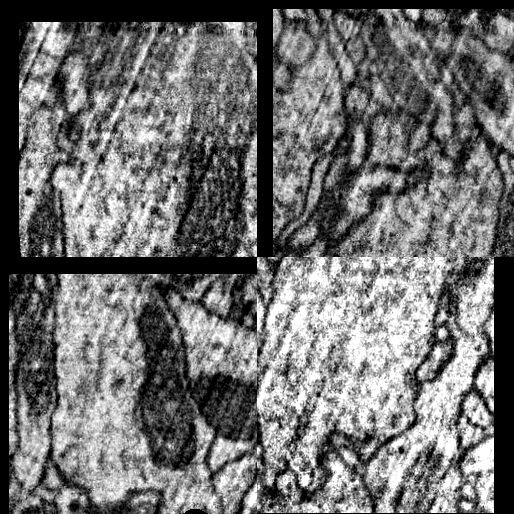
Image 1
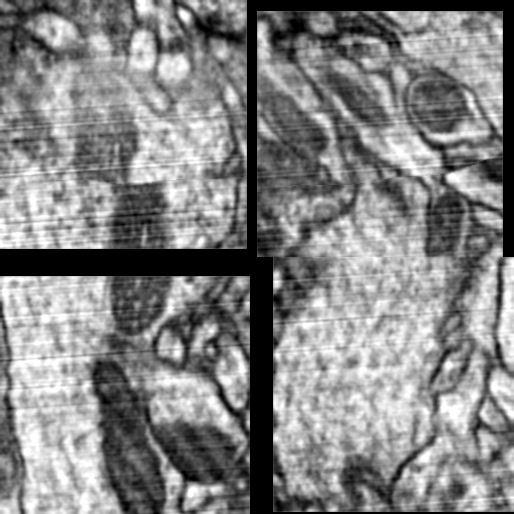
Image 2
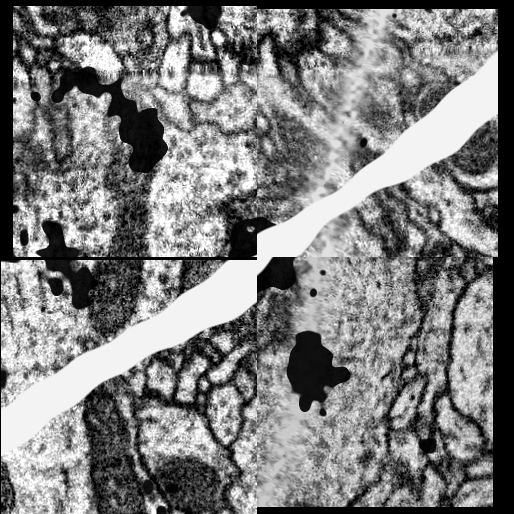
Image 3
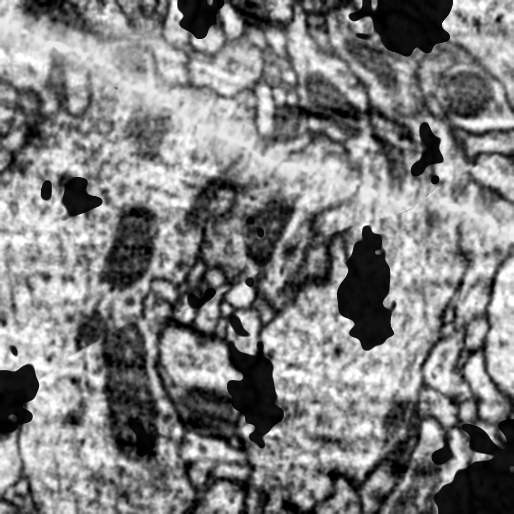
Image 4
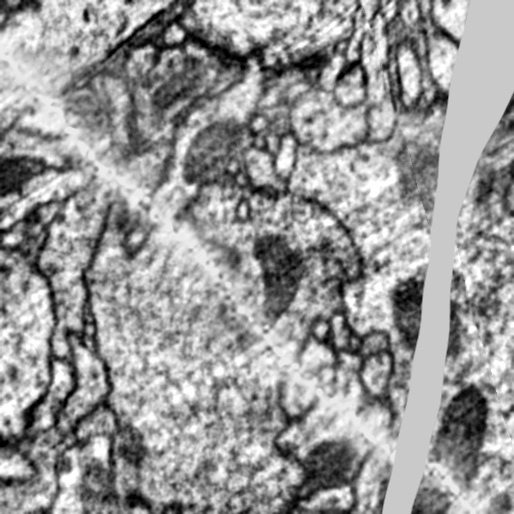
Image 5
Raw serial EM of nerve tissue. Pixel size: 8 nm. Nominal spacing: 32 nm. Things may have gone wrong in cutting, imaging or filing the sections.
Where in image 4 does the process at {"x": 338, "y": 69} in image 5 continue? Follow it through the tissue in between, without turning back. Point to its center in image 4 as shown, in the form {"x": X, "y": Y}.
{"x": 234, "y": 23}

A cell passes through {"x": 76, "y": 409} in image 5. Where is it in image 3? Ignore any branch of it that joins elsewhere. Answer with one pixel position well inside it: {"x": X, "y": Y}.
{"x": 402, "y": 415}

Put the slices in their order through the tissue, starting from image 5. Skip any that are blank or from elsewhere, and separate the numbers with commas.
5, 4, 3, 2, 1

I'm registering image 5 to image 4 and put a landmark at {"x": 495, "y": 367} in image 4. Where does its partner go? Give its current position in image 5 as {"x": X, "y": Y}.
{"x": 41, "y": 378}

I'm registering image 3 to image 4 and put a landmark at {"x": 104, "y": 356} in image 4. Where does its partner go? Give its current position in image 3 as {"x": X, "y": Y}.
{"x": 88, "y": 443}

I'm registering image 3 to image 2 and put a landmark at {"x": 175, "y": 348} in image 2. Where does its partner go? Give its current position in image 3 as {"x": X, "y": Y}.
{"x": 166, "y": 377}

